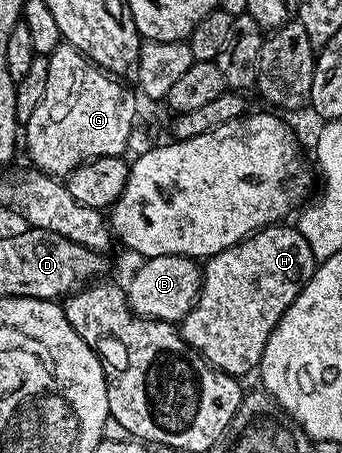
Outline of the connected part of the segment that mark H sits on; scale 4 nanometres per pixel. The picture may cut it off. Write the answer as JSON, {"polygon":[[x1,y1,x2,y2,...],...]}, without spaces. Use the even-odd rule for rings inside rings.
{"polygon":[[288,225,264,227,241,243,236,243,207,260,202,267,200,296,196,298,190,313,179,324,178,330,185,341,199,351,213,367,227,375,245,377,244,375,251,371,253,374,259,368,266,341,270,341,270,333,274,333,286,309,294,305,298,293,302,293,302,289,316,272,318,260,314,253,310,253,310,245,306,242,306,237,302,237,299,226,284,226]]}

